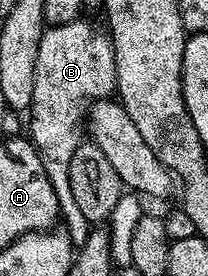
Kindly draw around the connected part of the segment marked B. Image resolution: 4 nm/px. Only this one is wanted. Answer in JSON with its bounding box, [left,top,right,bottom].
[29,18,116,246]

